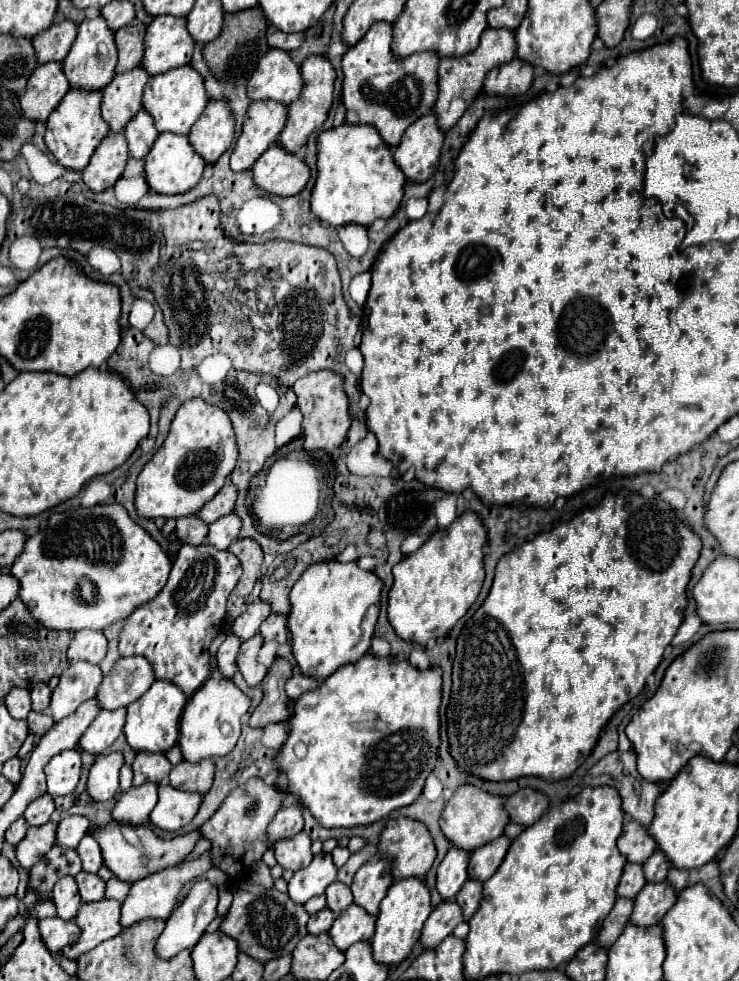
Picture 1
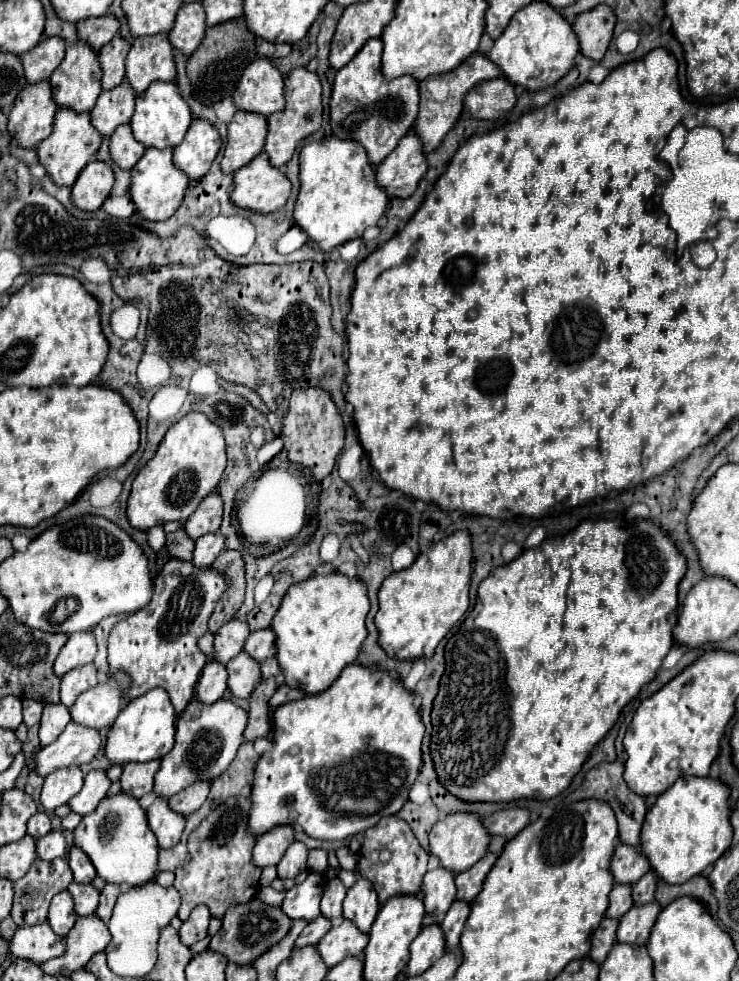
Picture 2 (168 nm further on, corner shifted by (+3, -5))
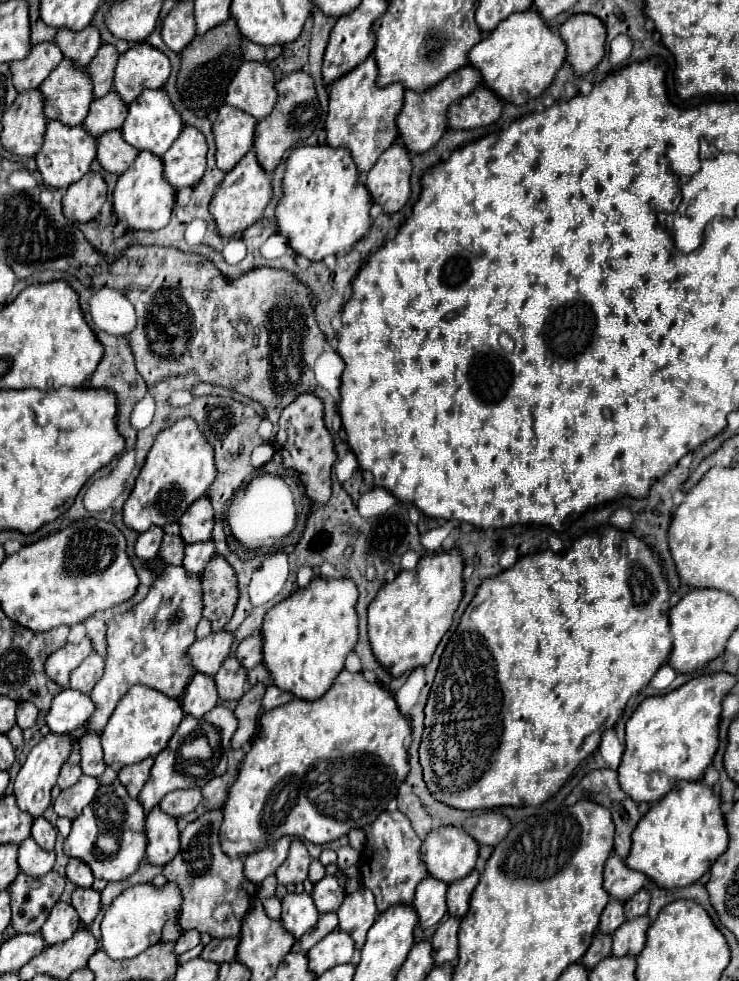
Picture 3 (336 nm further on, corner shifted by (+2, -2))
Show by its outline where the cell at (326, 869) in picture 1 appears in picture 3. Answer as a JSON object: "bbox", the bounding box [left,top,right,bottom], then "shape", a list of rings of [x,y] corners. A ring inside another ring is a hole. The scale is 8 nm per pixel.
{"bbox":[281,892,319,940],"shape":[[[289,892],[283,898],[281,924],[289,934],[293,934],[295,940],[299,940],[305,932],[309,932],[317,924],[317,920],[319,920],[319,912],[311,900],[311,894]]]}

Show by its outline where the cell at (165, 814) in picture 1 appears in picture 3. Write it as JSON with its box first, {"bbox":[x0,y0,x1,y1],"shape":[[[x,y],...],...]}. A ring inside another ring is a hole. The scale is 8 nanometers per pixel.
{"bbox":[145,808,179,866],"shape":[[[157,808],[147,816],[147,850],[145,860],[155,866],[165,866],[179,852],[179,828],[173,816]]]}

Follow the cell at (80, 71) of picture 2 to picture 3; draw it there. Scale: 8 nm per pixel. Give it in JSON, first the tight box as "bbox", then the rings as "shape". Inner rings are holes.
{"bbox":[39,58,93,126],"shape":[[[67,58],[51,72],[51,76],[47,76],[39,90],[43,96],[45,118],[59,120],[65,126],[79,126],[93,102],[87,72],[79,72],[79,68],[75,68]]]}

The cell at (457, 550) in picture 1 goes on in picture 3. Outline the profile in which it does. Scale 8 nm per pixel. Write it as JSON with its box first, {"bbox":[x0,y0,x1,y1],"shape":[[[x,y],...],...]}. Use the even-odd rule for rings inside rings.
{"bbox":[369,550,463,676],"shape":[[[459,550],[451,552],[439,552],[431,556],[423,556],[419,564],[413,570],[403,570],[397,574],[397,578],[381,588],[381,592],[375,596],[375,600],[369,604],[369,640],[371,648],[375,652],[375,660],[391,672],[391,676],[401,676],[405,672],[411,672],[419,666],[425,666],[431,662],[431,656],[443,638],[443,634],[453,624],[453,614],[463,598],[463,558]]]}

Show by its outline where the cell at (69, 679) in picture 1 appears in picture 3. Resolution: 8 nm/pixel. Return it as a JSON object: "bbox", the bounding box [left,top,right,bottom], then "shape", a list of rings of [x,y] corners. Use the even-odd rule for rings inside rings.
{"bbox":[69,652,105,694],"shape":[[[93,652],[91,656],[87,656],[83,660],[83,664],[79,664],[73,672],[71,672],[71,682],[69,688],[79,690],[83,694],[89,694],[93,690],[93,686],[97,684],[99,676],[103,674],[105,668],[105,658],[99,656],[97,652]]]}

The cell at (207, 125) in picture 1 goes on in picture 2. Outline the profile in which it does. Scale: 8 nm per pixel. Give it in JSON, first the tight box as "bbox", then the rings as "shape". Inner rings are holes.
{"bbox":[174,119,222,179],"shape":[[[194,119],[184,141],[174,149],[174,163],[190,179],[202,179],[222,147],[218,129],[206,119]]]}

